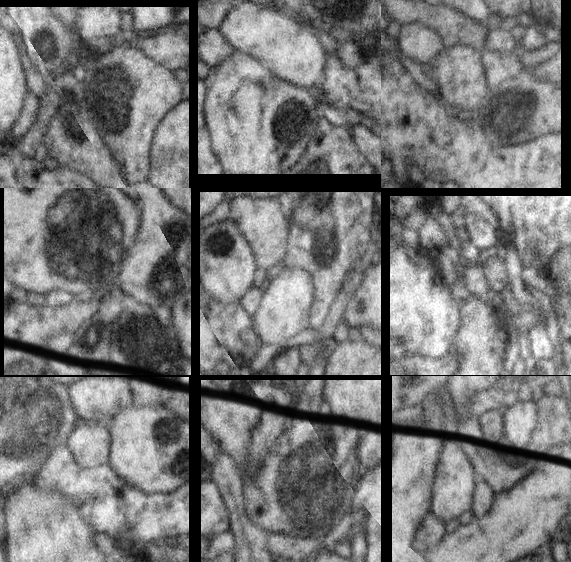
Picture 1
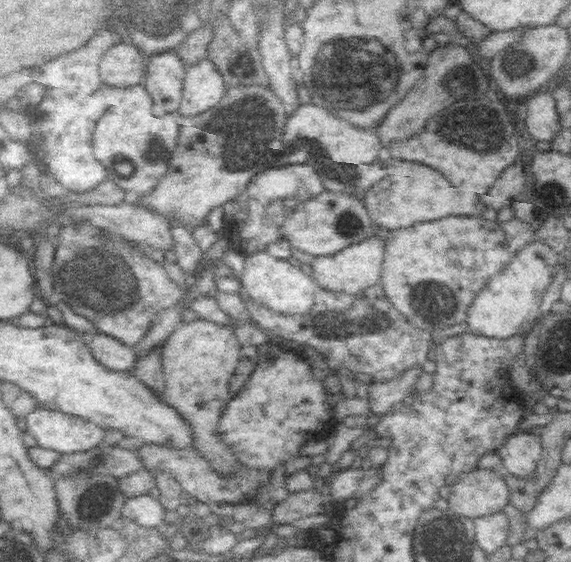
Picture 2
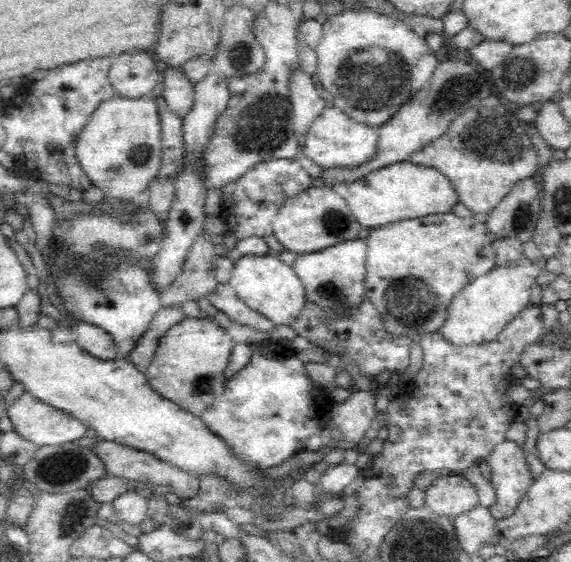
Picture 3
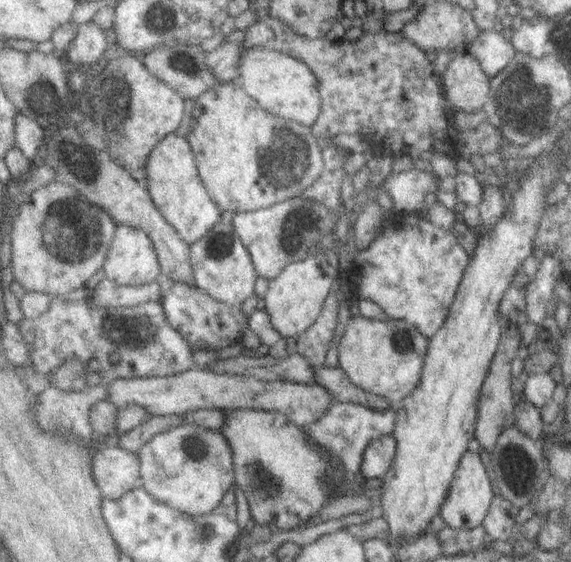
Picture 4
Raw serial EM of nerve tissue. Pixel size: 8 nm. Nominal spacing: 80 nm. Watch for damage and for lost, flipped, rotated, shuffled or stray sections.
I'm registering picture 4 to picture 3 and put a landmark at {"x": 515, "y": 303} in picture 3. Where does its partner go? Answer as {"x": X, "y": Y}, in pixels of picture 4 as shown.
{"x": 262, "y": 52}

